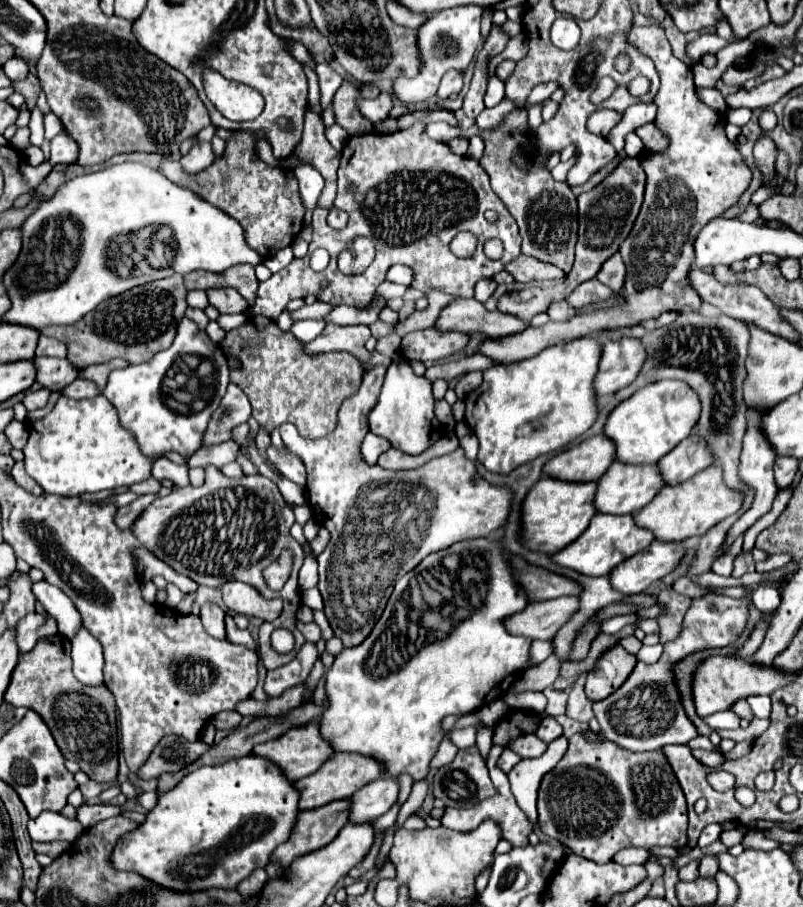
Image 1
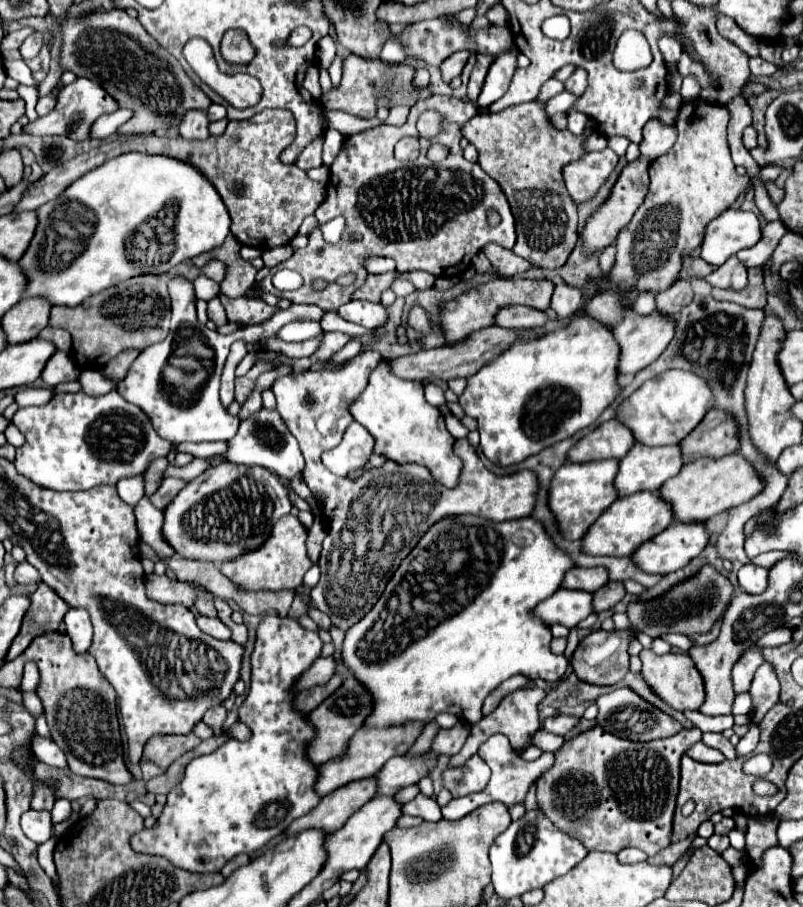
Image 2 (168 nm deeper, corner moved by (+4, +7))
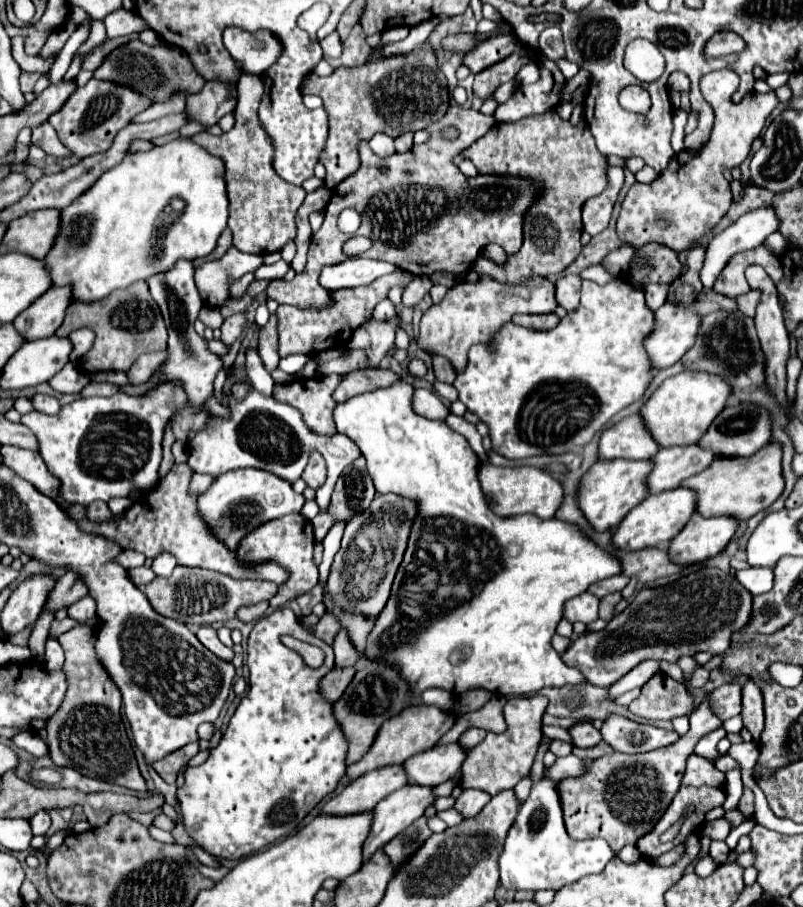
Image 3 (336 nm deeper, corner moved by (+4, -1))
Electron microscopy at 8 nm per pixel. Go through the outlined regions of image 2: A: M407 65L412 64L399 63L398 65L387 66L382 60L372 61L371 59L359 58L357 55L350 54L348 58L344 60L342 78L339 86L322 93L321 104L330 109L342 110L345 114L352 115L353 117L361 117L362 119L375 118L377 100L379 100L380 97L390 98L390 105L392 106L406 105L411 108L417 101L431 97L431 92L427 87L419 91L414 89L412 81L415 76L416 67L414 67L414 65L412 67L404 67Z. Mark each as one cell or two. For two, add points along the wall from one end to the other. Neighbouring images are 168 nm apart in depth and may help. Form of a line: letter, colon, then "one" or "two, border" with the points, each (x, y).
A: one

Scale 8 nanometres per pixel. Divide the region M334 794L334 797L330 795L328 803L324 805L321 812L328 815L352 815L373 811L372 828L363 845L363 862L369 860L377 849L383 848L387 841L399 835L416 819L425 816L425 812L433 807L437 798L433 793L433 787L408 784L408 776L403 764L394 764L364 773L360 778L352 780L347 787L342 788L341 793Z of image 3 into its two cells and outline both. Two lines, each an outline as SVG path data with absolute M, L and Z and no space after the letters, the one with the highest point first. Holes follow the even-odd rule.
M394 764L364 773L352 780L341 793L330 795L321 812L328 815L352 815L363 811L373 811L377 803L387 795L408 784L408 776L403 764Z
M407 784L401 789L387 795L382 799L382 802L377 803L373 810L374 820L372 828L363 845L363 862L369 860L377 849L383 848L387 841L390 841L393 837L399 835L403 829L412 825L416 819L425 816L425 812L430 807L433 807L436 798L437 796L433 793L433 787Z

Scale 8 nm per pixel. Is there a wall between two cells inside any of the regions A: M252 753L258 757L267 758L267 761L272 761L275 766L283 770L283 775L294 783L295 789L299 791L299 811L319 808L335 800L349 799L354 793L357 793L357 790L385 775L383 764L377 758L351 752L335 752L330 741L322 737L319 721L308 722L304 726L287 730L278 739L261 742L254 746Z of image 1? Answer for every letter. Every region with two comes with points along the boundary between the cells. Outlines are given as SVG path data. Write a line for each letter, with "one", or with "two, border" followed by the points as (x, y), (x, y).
A: two, border (335, 753), (315, 771), (293, 782)

